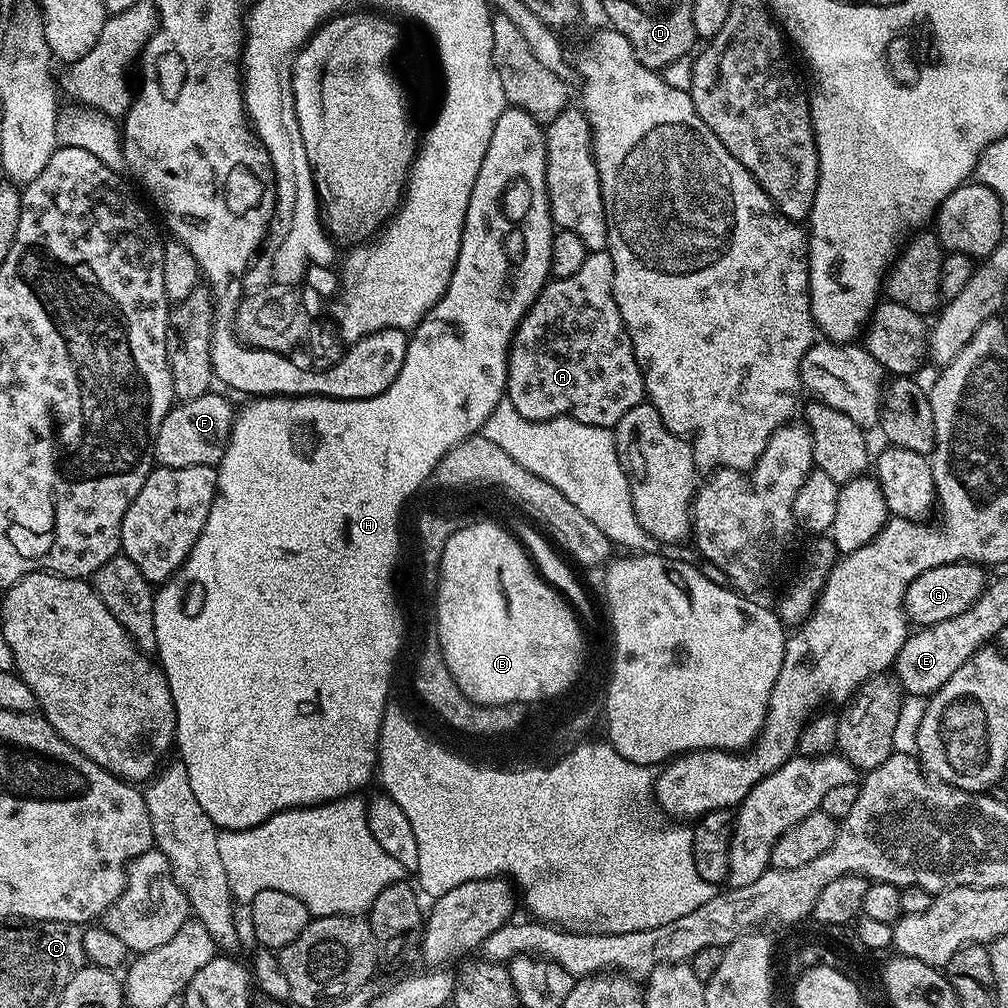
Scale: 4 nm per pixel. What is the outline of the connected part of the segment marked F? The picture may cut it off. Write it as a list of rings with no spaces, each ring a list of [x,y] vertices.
[[[209,392],[188,401],[173,405],[156,435],[154,460],[161,468],[181,468],[182,466],[219,465],[228,439],[232,433],[234,408],[220,394]]]

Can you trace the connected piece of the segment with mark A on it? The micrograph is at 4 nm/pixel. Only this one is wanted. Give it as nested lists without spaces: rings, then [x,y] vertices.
[[[605,250],[589,252],[586,262],[582,262],[570,278],[552,278],[544,285],[524,321],[516,328],[512,349],[508,352],[506,399],[518,414],[522,414],[522,418],[553,420],[569,416],[578,422],[615,429],[626,410],[634,410],[634,406],[645,403],[644,375],[612,293],[613,282],[614,262],[612,255]]]

